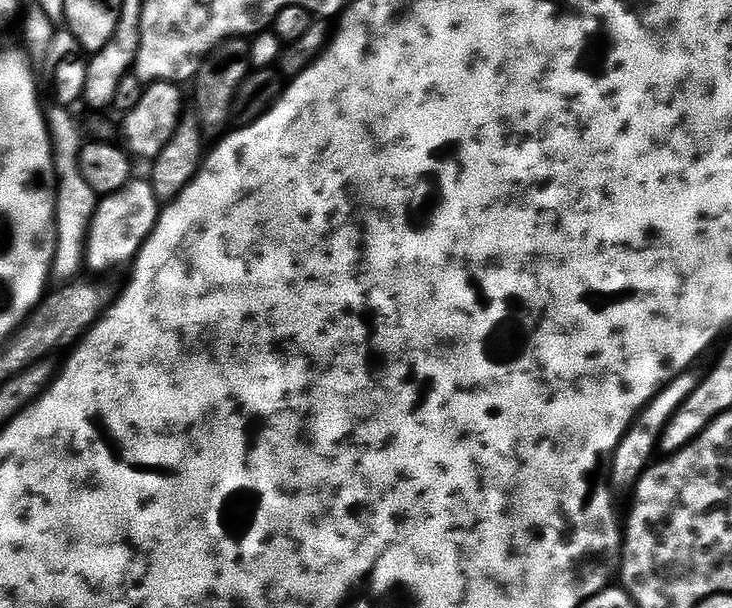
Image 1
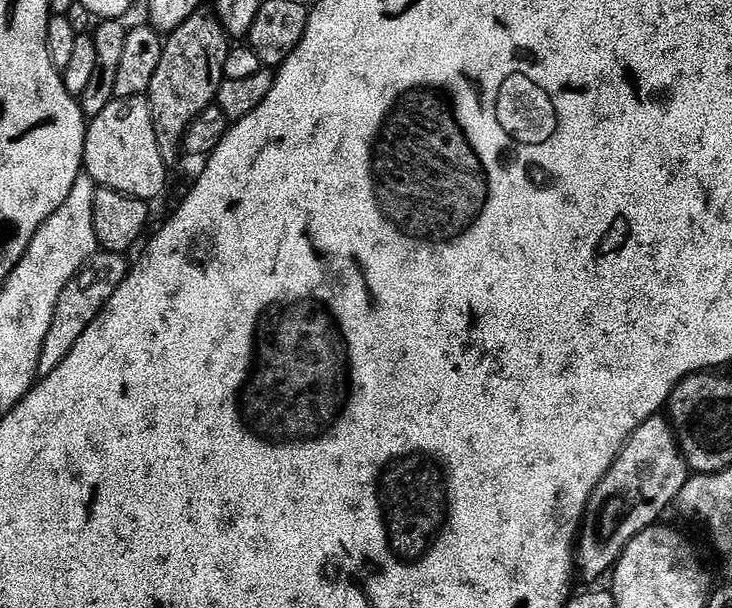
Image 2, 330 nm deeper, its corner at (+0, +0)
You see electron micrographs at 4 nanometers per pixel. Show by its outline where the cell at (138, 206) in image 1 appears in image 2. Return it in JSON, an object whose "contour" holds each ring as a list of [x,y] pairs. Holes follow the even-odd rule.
{"contour":[[[97,251],[96,255],[80,269],[79,276],[64,287],[58,298],[55,323],[48,335],[46,348],[49,353],[53,352],[56,358],[60,358],[71,352],[73,343],[87,330],[89,324],[95,322],[96,317],[103,312],[108,299],[128,277],[130,264],[124,260],[127,259],[119,252]]]}

